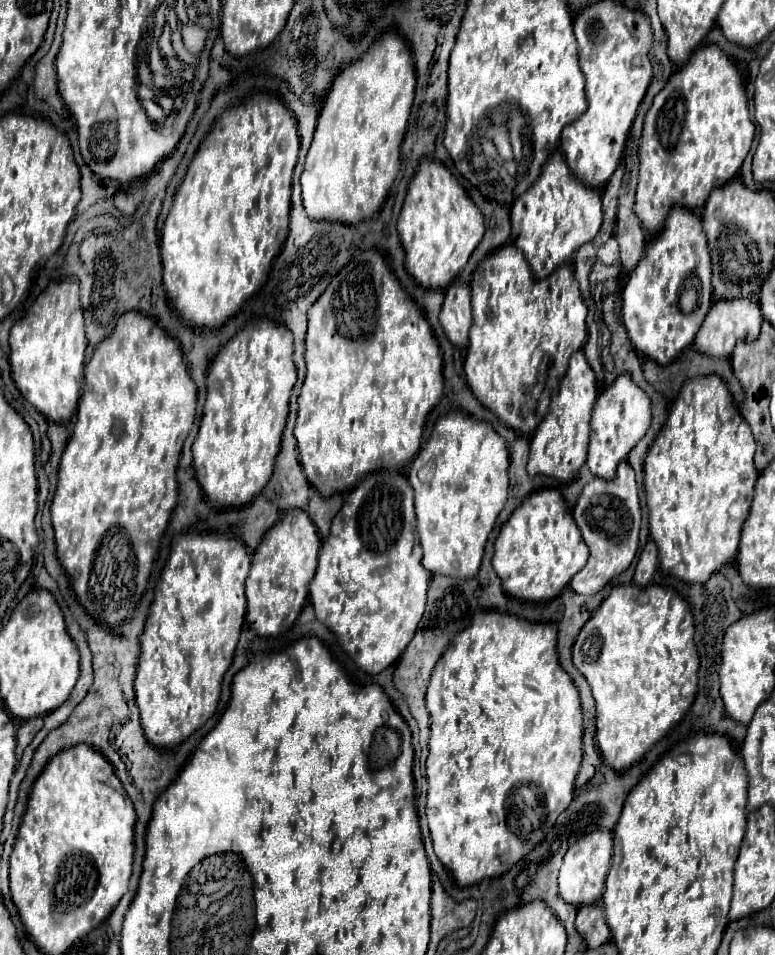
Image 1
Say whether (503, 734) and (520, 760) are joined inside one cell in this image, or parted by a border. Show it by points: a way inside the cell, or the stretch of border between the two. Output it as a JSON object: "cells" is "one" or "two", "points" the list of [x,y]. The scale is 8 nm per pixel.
{"cells":"one","points":[[515,746]]}

